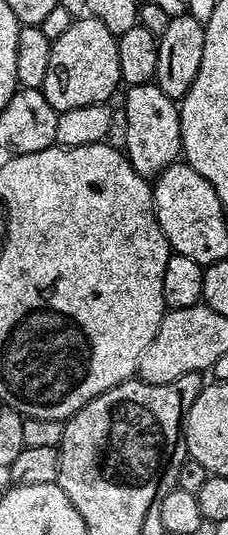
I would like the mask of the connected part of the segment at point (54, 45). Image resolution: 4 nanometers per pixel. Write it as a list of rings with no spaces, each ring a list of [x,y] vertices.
[[[90,17],[76,18],[61,33],[51,40],[49,69],[45,72],[42,93],[45,101],[57,112],[81,109],[81,105],[106,104],[107,98],[121,87],[121,60],[117,58],[117,36],[101,21]]]

